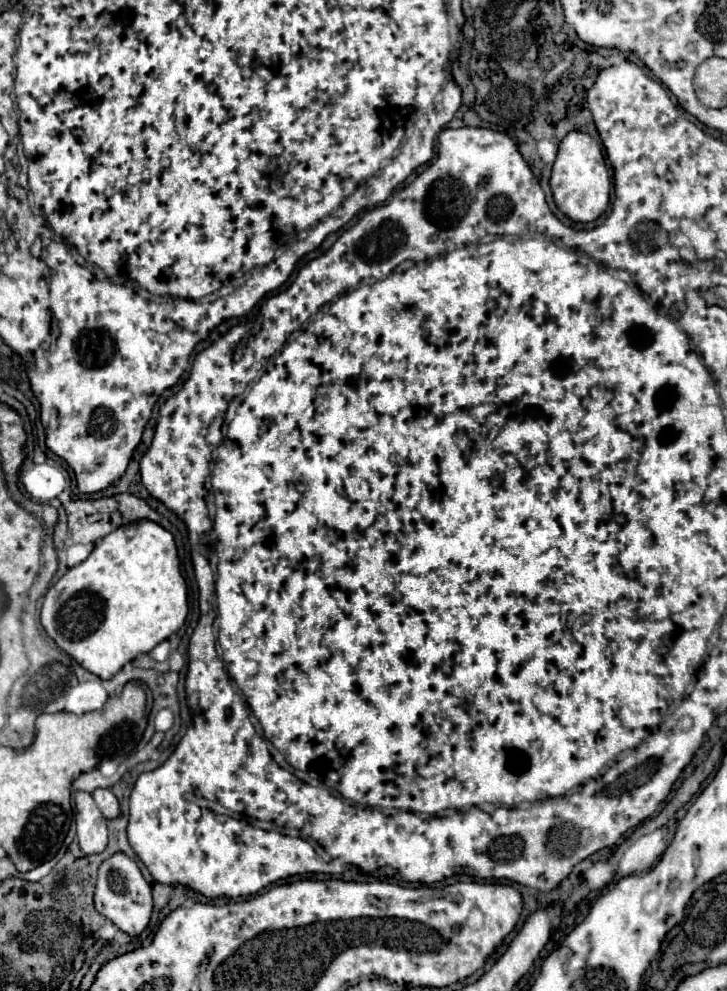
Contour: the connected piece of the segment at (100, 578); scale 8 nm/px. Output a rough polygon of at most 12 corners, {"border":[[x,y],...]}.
{"border":[[124,524],[52,584],[42,626],[114,678],[184,626],[174,536]]}

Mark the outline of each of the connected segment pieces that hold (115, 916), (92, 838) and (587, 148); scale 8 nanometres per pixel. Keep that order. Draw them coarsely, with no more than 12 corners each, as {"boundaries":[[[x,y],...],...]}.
{"boundaries":[[[122,852],[98,870],[94,904],[128,936],[152,916],[152,892]],[[76,792],[76,838],[88,856],[108,844],[106,818],[92,794]],[[566,134],[550,186],[562,214],[592,222],[610,200],[600,144]]]}

